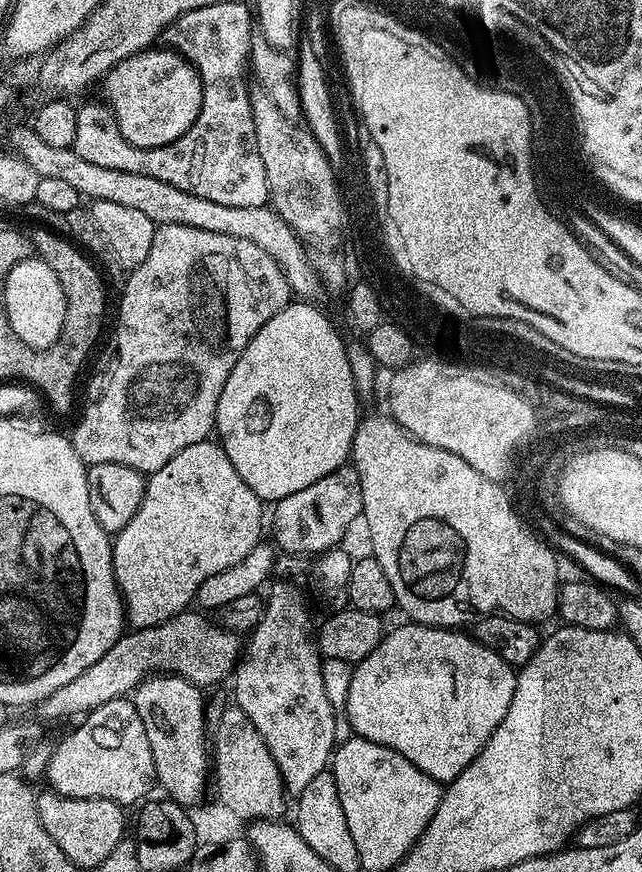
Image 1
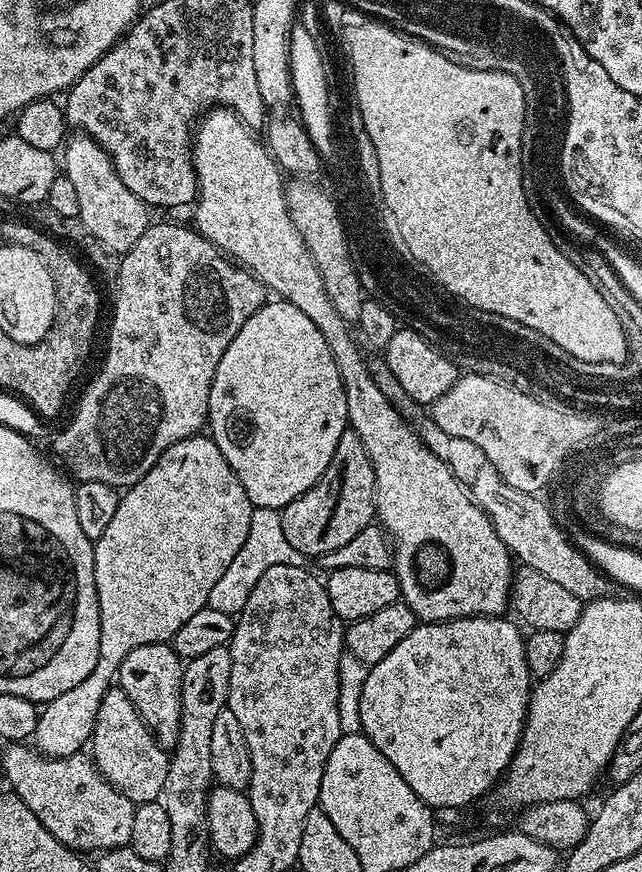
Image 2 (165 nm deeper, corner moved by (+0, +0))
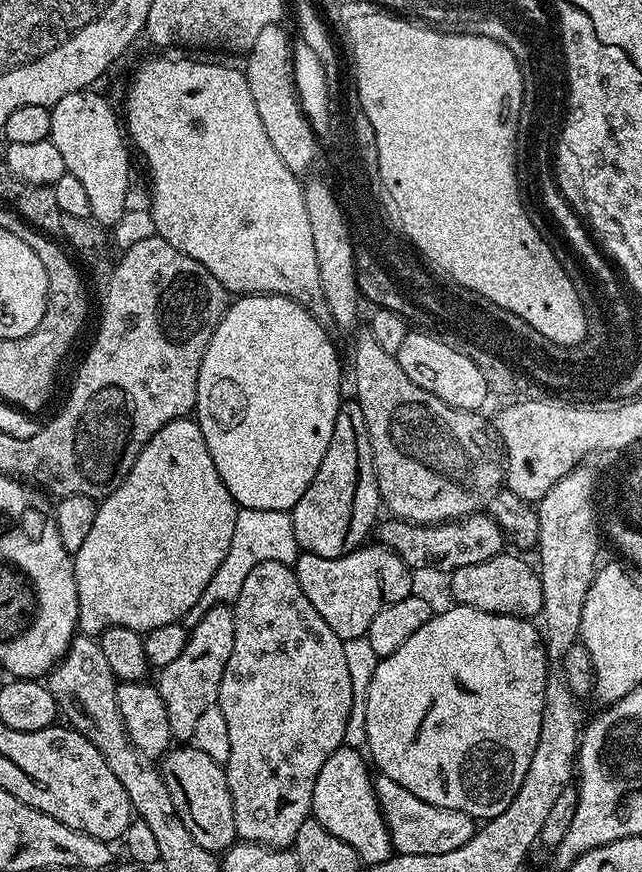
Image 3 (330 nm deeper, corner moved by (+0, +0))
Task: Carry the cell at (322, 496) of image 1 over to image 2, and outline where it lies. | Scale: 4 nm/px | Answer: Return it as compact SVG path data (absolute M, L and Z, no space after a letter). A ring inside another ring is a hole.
M346 430L338 438L338 446L330 458L330 466L318 478L310 490L306 490L294 502L290 502L280 512L283 533L286 539L301 551L306 558L319 558L338 546L346 546L358 530L373 523L376 515L376 475L370 454L362 446L362 438L351 430Z

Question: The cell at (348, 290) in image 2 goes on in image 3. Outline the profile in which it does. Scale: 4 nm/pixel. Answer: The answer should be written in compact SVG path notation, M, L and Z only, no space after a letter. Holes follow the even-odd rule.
M367 326L361 327L356 334L352 344L352 376L356 379L354 399L362 406L362 418L366 418L383 507L387 511L389 508L395 519L422 525L447 524L449 520L460 520L481 511L506 480L502 448L490 431L489 421L487 424L479 411L467 412L450 406L442 402L442 398L434 398L434 394L410 382L396 357L386 354L386 350L374 342L374 334Z

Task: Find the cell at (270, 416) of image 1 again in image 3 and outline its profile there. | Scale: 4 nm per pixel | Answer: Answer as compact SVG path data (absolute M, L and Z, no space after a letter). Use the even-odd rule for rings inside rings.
M241 295L229 303L222 322L218 322L218 330L214 330L214 338L210 338L210 346L206 346L206 354L198 370L194 419L200 425L202 438L206 438L206 446L214 458L214 466L218 466L222 482L226 482L226 490L230 490L240 508L288 512L296 505L298 498L306 494L306 486L314 482L314 474L318 474L318 466L322 466L322 458L326 458L330 434L334 434L334 418L338 418L342 395L340 396L340 360L336 357L336 348L332 345L331 338L324 333L324 328L325 325L314 319L303 306L287 300L284 296Z

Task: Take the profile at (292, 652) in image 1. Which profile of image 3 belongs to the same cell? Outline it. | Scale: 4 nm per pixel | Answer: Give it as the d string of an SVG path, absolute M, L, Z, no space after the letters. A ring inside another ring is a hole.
M266 561L254 567L254 570L247 575L241 593L235 600L232 617L234 617L234 650L222 674L218 706L222 710L222 715L226 717L226 727L230 733L230 758L224 773L228 779L228 789L234 806L236 835L241 841L250 844L264 844L267 848L288 850L295 845L296 835L298 829L302 827L302 822L306 822L312 816L314 782L318 778L318 770L322 770L322 766L326 766L326 758L330 758L330 754L334 754L334 750L338 750L344 744L346 722L350 718L352 705L350 669L346 666L344 641L338 638L338 634L334 634L334 630L330 630L330 626L326 626L326 618L322 618L322 614L318 614L318 610L310 606L310 598L302 594L302 586L298 586L295 571L281 561Z

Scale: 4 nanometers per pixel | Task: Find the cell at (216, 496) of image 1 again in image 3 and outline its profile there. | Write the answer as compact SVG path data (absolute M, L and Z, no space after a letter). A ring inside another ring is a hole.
M192 418L172 420L146 442L130 474L111 494L99 501L94 526L86 542L74 554L74 578L80 607L79 631L98 638L107 628L129 628L138 633L180 622L202 596L226 558L233 541L236 499L214 466L214 458L202 438L200 425Z

